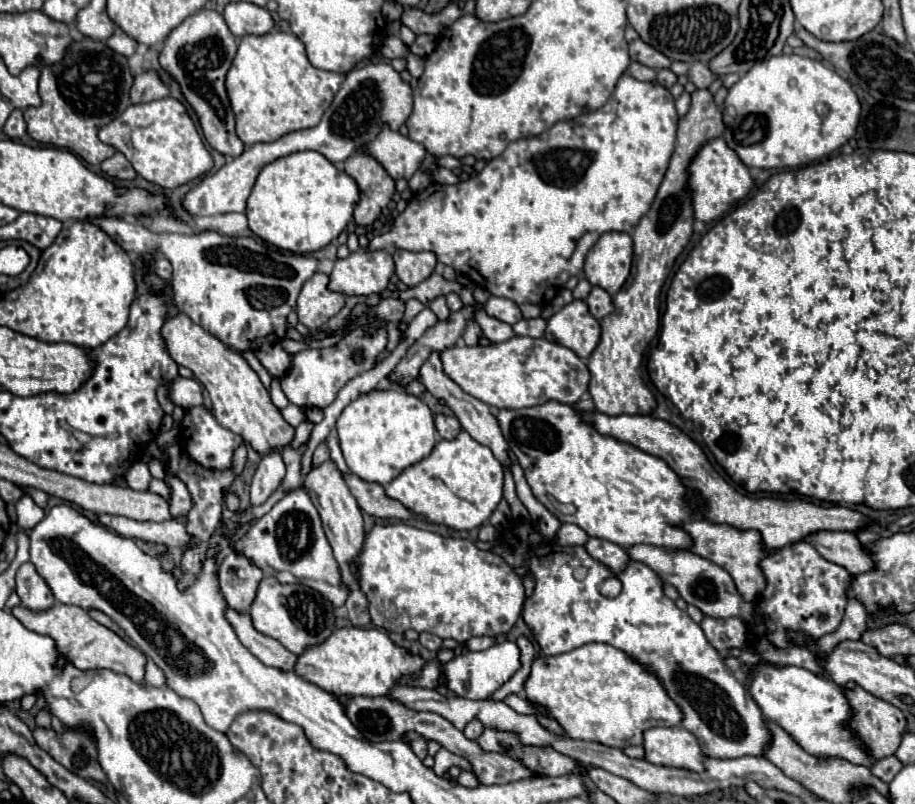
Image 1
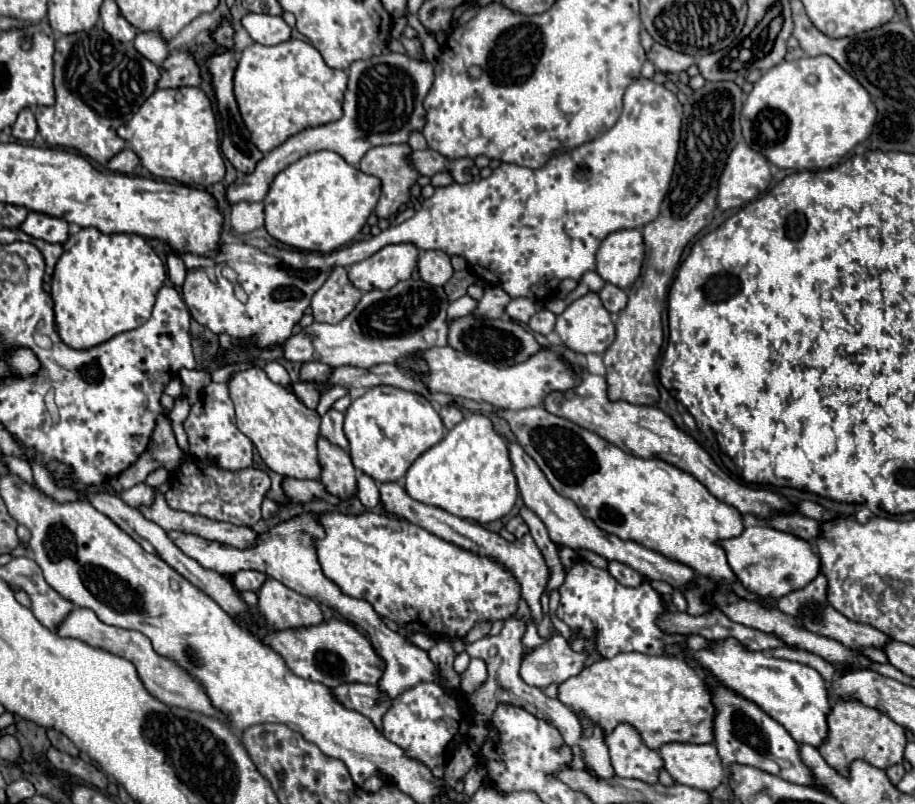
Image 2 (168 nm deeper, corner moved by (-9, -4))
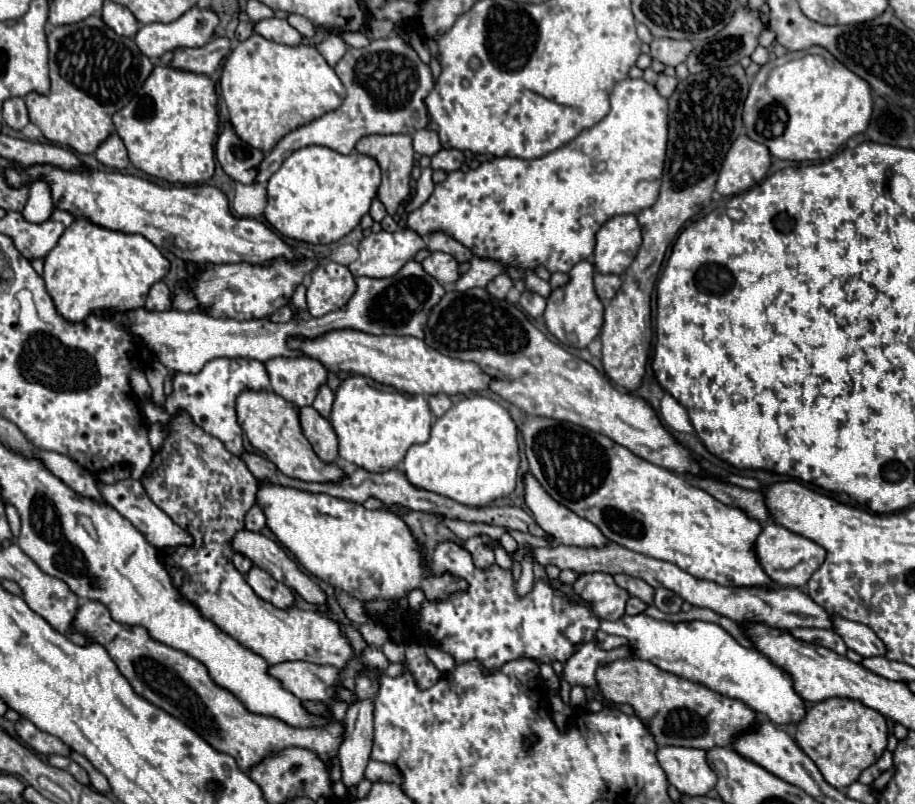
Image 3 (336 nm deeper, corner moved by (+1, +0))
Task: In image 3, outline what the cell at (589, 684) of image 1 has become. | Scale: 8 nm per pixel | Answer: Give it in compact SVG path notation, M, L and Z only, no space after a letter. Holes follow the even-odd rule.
M622 658L610 662L610 666L602 666L602 670L598 670L598 692L608 704L630 704L658 746L672 744L702 750L730 746L732 740L756 720L756 712L746 704L702 684L668 674L642 658Z

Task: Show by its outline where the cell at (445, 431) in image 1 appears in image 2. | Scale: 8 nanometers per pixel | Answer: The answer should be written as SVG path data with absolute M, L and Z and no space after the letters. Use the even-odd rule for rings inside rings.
M442 406L440 418L442 418L444 426L450 430L450 428L456 426L456 422L460 422L460 418L464 418L464 416L462 416L460 408L456 408L456 406Z

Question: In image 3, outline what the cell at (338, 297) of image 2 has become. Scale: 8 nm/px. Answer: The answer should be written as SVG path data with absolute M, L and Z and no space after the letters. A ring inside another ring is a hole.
M336 262L320 264L312 272L312 282L306 290L310 316L324 316L328 312L340 310L346 306L354 290L356 282L346 266Z

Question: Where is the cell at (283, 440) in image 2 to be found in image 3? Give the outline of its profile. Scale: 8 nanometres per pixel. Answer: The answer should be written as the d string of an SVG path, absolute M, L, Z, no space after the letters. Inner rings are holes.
M242 390L242 394L236 398L238 426L244 430L250 444L260 454L270 458L270 462L274 462L282 474L304 480L304 482L340 480L344 476L344 470L338 464L324 464L314 454L310 442L302 434L298 412L300 412L298 406L274 394L272 390Z

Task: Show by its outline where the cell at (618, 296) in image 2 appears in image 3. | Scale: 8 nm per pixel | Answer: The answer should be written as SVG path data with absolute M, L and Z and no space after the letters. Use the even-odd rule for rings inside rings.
M596 274L594 276L594 288L596 288L596 294L602 302L612 300L614 294L618 292L620 284L622 284L620 276L614 276L614 274L608 274L608 276L606 274Z

